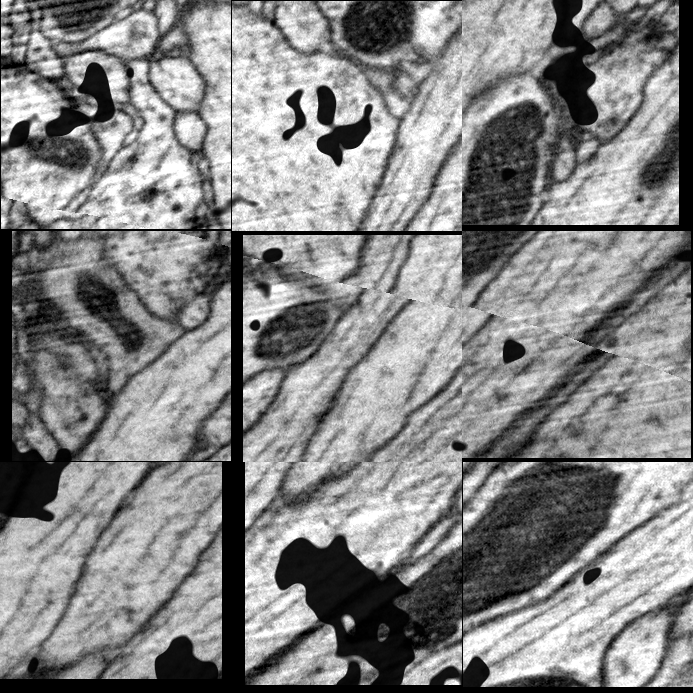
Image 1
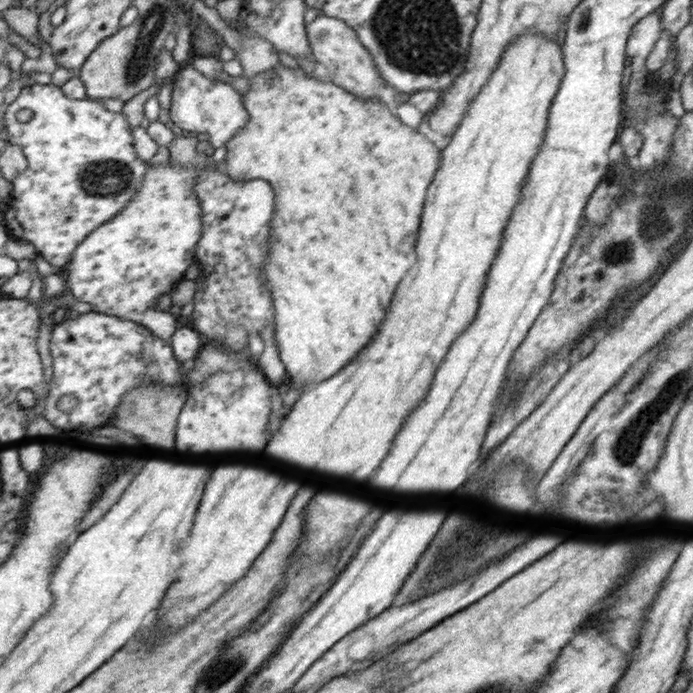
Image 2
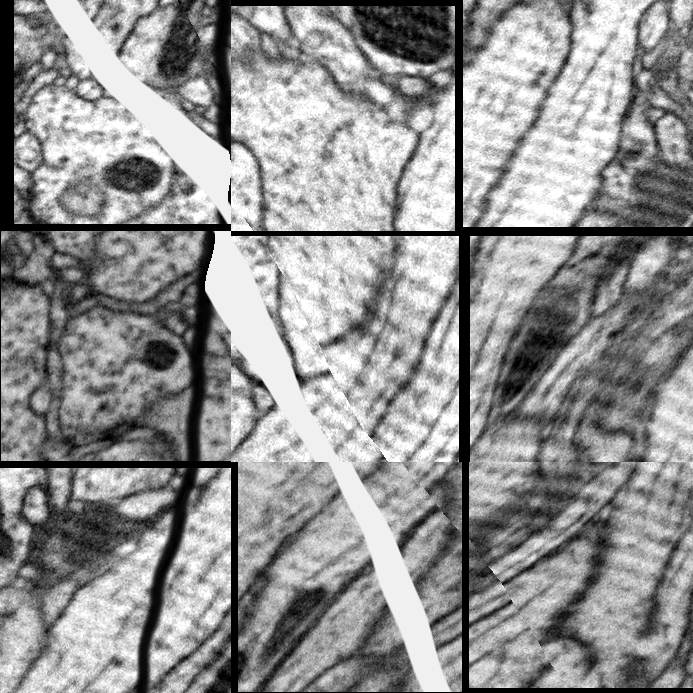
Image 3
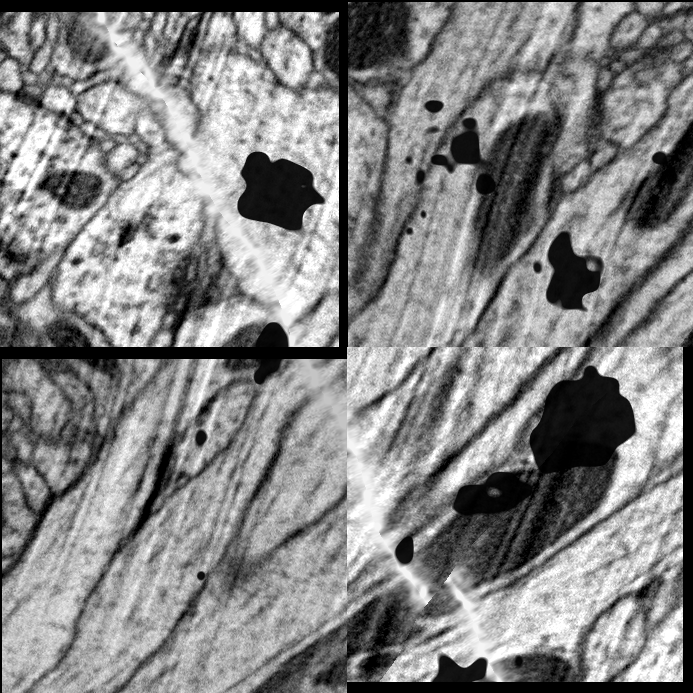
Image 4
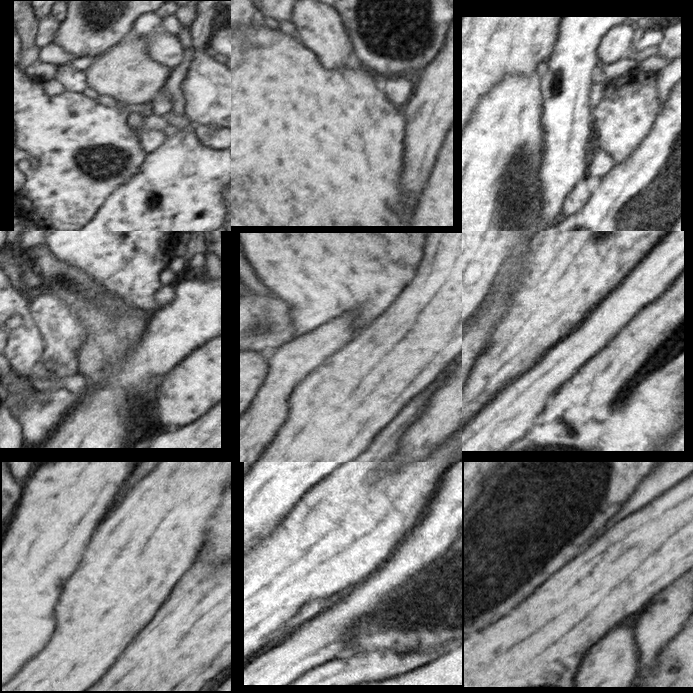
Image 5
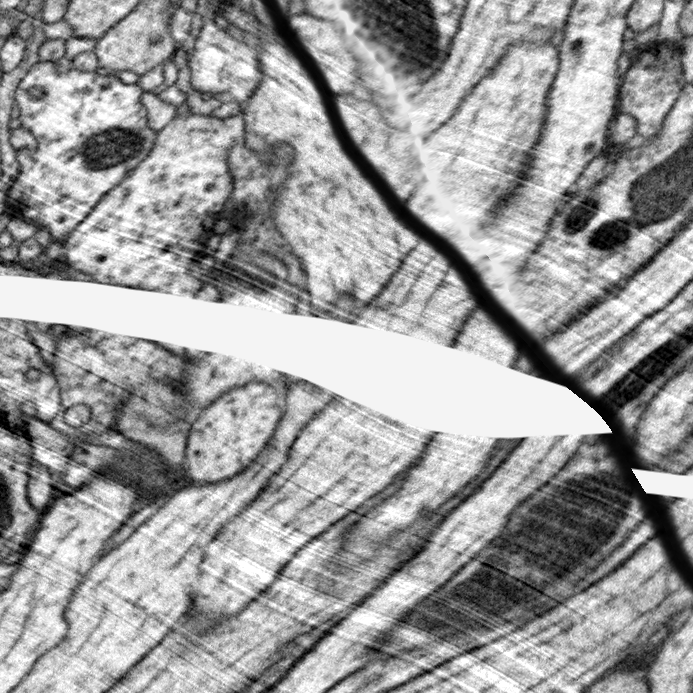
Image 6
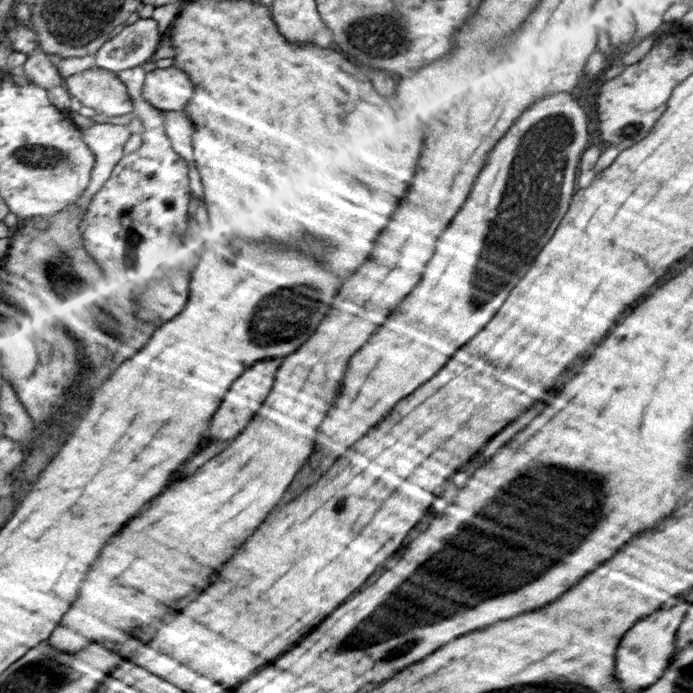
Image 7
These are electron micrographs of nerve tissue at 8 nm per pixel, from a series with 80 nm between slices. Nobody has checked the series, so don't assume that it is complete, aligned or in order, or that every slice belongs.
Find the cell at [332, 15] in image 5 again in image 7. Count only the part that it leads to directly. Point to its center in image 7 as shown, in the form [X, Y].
[295, 13]

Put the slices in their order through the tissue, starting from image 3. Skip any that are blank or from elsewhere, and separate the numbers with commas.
3, 2, 6, 5, 4, 1, 7

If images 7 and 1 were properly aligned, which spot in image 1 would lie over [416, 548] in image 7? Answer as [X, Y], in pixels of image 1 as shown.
[442, 541]

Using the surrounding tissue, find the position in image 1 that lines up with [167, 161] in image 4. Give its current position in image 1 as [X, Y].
[166, 126]

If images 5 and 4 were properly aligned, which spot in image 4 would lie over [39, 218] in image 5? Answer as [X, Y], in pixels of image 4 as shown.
[14, 254]

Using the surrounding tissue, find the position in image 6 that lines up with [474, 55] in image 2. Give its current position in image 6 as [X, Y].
[459, 58]

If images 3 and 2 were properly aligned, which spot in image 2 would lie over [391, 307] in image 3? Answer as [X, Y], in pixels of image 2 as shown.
[407, 331]

